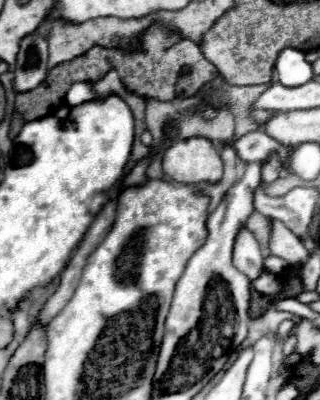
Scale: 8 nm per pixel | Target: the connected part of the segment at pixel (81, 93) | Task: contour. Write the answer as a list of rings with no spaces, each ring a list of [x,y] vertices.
[[[78,82],[78,84],[74,84],[74,86],[68,90],[68,94],[66,94],[66,104],[68,104],[68,106],[76,106],[76,104],[82,104],[82,102],[92,100],[92,98],[96,98],[96,94],[90,90],[90,86],[84,84],[84,82]]]

